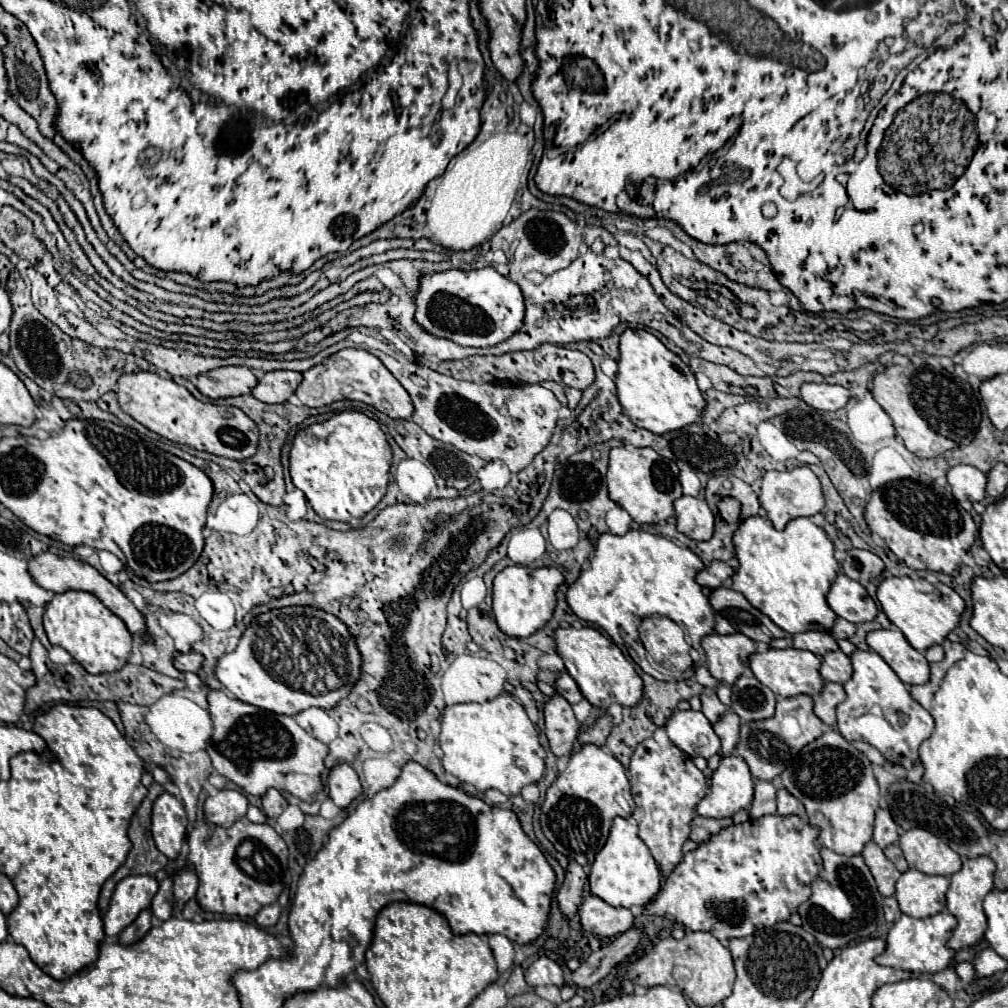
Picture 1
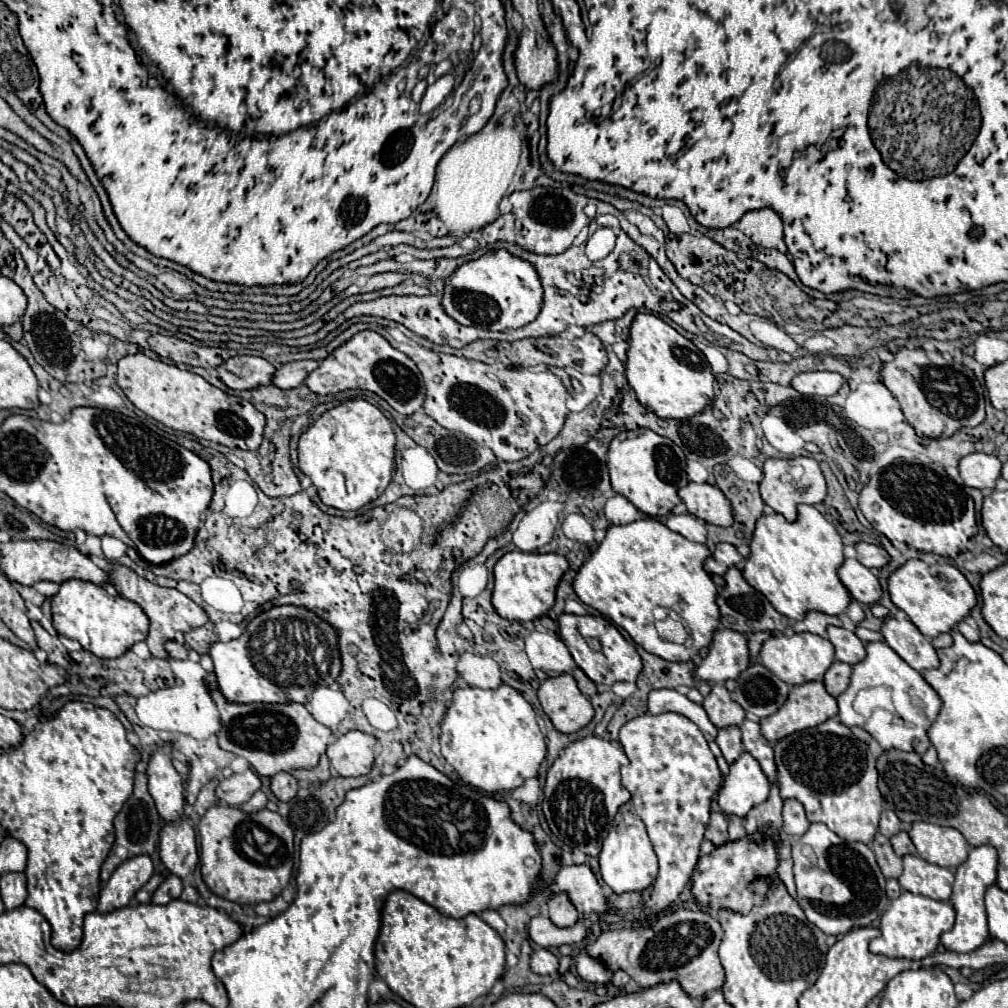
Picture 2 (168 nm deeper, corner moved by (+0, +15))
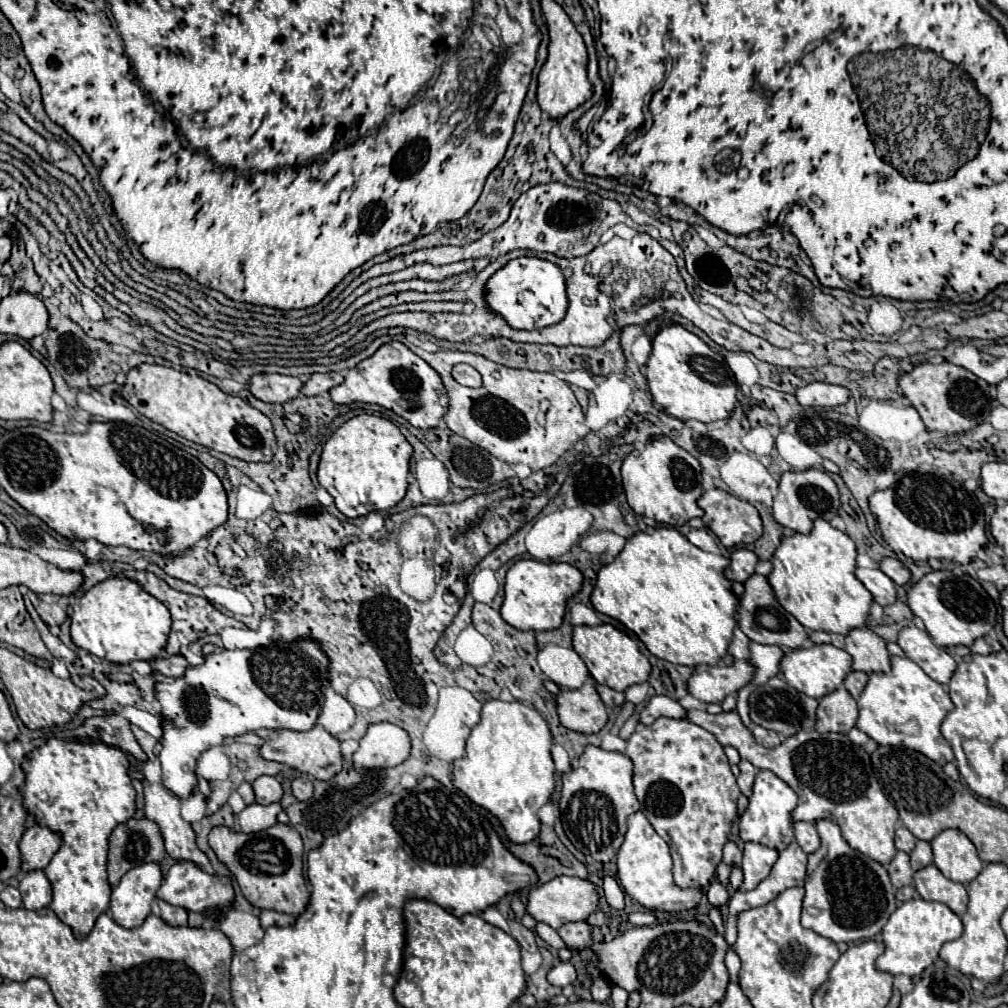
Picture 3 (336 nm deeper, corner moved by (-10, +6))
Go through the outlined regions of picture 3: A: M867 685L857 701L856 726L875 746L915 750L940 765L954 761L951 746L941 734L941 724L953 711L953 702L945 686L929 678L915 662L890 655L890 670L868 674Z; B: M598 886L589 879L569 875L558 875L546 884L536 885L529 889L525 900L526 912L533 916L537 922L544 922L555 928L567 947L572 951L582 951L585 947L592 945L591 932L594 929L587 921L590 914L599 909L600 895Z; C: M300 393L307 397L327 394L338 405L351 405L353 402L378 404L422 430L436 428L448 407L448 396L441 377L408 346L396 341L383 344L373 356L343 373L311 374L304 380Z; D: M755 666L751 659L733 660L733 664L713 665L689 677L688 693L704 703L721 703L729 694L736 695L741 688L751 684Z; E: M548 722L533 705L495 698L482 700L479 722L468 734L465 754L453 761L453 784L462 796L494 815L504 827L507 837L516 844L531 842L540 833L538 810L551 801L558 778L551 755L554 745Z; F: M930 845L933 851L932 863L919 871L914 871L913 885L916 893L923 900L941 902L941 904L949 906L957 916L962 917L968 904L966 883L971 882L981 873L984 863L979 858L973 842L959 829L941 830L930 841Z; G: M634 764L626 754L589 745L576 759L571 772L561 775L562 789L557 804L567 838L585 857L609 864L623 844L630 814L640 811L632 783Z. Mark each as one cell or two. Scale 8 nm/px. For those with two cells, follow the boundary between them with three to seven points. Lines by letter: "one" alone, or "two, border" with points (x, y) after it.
A: one
B: two, border (585, 921), (567, 921), (556, 929)
C: two, border (343, 372), (343, 380), (334, 385), (327, 393)
D: one
E: one
F: two, border (932, 862), (946, 877), (965, 885)
G: one

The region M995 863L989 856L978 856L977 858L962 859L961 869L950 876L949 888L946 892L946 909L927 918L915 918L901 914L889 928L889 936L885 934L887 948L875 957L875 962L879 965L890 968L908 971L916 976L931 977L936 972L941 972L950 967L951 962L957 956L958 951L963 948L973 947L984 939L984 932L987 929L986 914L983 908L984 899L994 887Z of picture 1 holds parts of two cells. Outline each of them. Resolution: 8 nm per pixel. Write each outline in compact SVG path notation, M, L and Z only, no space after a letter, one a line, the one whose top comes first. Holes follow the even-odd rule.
M989 856L962 859L961 869L950 876L949 888L946 892L946 909L957 919L957 926L949 937L947 946L960 951L963 948L973 947L984 939L987 929L986 914L983 908L984 899L994 887L995 863Z
M944 909L938 914L927 918L915 918L901 914L889 928L889 936L885 934L887 948L875 957L875 962L879 965L890 968L908 971L916 976L931 977L936 972L941 972L950 967L951 962L957 956L958 951L947 946L949 937L952 936L953 929L957 926L957 919Z

